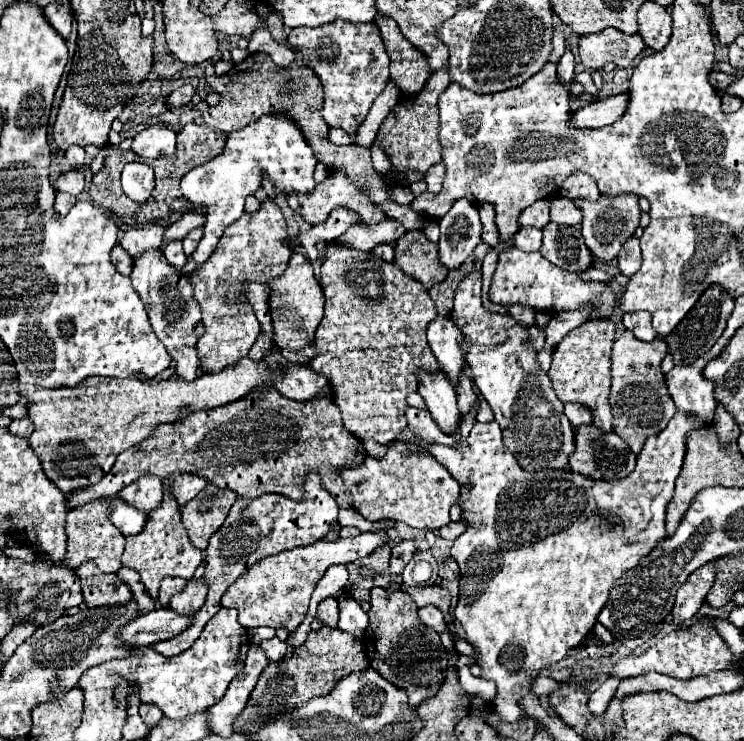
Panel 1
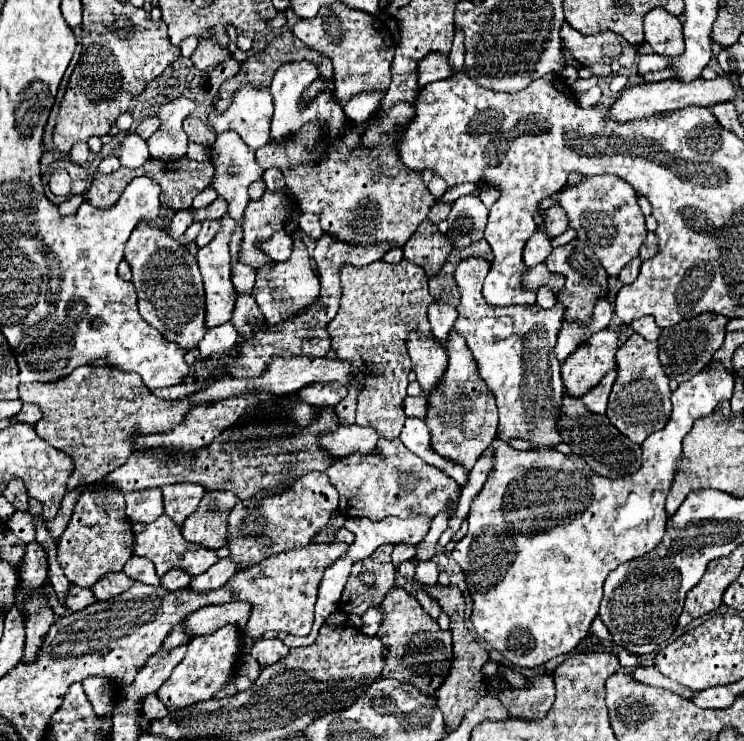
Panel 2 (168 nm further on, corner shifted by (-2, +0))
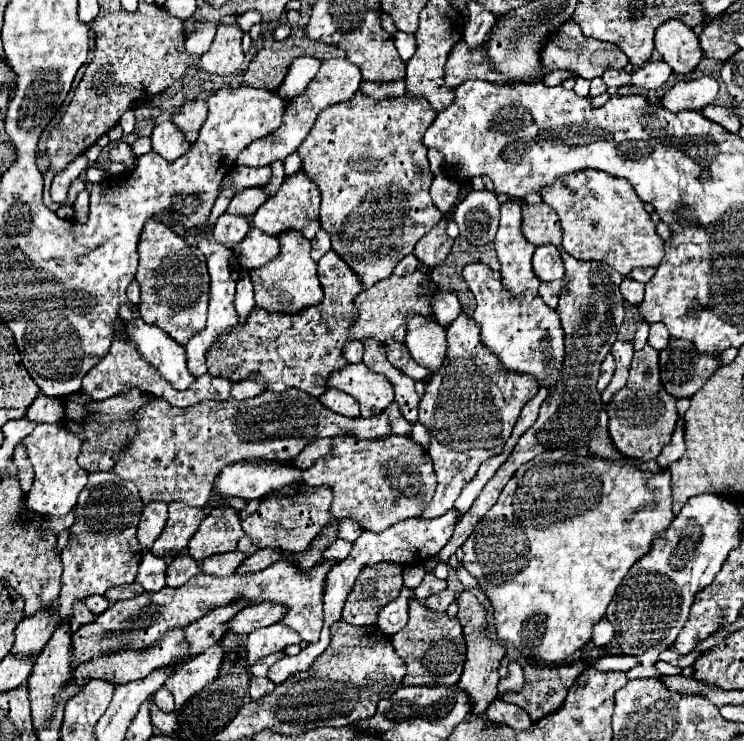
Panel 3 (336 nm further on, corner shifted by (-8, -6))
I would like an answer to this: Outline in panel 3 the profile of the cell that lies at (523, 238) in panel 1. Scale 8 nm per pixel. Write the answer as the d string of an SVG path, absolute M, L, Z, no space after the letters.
M538 246L532 258L532 268L542 282L558 280L564 276L564 262L556 246Z

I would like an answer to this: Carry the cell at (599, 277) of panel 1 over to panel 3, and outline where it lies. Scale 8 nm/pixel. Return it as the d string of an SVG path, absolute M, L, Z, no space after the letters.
M468 264L464 268L464 280L468 284L468 288L472 290L474 298L476 298L476 310L472 314L472 318L478 322L478 326L482 328L482 342L492 350L492 354L496 354L500 358L500 362L504 364L506 370L512 372L526 372L538 378L538 382L546 382L548 390L554 390L554 384L560 376L560 368L564 362L564 332L560 328L560 316L556 310L548 308L538 292L524 292L520 296L512 296L510 292L504 292L504 284L500 280L500 272L494 272L490 266L486 264Z

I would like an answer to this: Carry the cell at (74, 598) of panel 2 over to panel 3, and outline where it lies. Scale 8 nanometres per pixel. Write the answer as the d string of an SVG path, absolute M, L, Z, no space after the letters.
M88 596L88 600L84 600L84 604L88 606L88 610L92 614L102 614L108 606L110 606L110 600L106 596Z

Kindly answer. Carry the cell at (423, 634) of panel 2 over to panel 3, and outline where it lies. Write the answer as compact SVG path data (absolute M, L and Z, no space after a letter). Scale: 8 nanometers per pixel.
M410 600L408 624L390 636L390 640L396 654L408 664L408 674L402 680L404 686L454 686L460 680L466 660L466 642L458 618L450 618L446 612L432 612L418 600Z

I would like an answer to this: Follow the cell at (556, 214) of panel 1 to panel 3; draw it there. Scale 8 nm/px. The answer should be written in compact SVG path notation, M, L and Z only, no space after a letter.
M540 202L540 204L524 204L522 206L522 232L528 242L534 246L554 244L560 246L562 242L562 226L556 212Z

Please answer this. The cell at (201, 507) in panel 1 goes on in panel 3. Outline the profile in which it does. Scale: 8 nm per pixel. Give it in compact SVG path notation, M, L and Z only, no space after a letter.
M226 506L226 508L212 508L210 514L202 520L198 532L192 536L192 540L188 544L188 554L200 564L208 556L236 550L236 544L238 544L238 540L242 536L244 536L244 532L242 532L242 526L240 526L240 516L238 516L238 512L234 508L230 508L230 506Z

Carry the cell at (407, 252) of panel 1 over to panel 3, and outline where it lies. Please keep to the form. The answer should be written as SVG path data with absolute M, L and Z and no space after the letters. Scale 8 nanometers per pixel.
M442 218L440 224L436 224L436 228L432 228L432 232L422 236L422 240L414 248L414 254L424 266L434 268L446 260L452 244L454 242L446 236L446 218Z

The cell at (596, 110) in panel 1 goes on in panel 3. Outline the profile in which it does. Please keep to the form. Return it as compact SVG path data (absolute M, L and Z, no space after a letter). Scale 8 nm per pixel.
M704 76L698 80L684 80L664 94L662 106L672 112L702 110L704 106L714 102L716 94L718 94L718 82L712 76Z

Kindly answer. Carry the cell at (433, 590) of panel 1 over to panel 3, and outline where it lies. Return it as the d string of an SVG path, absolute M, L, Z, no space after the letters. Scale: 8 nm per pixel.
M470 590L460 592L458 604L460 604L458 618L460 618L460 624L464 628L464 638L466 638L466 646L468 646L466 664L464 664L464 672L462 672L458 686L470 694L472 712L482 714L488 708L488 704L498 696L498 682L500 682L498 666L500 666L500 660L506 656L506 646L502 642L494 642L486 636L486 630L488 630L486 608L476 600L476 596Z

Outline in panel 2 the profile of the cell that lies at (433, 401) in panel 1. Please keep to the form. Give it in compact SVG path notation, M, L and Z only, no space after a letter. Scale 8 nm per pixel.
M414 332L408 336L406 346L412 358L412 370L424 394L434 392L448 366L446 350L432 336L422 336Z

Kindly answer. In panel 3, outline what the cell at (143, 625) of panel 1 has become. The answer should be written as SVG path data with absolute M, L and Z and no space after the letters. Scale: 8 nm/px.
M260 602L260 604L252 604L252 606L246 606L244 610L240 610L226 626L238 634L250 634L258 628L280 622L286 612L288 612L288 608L284 608L284 604Z

